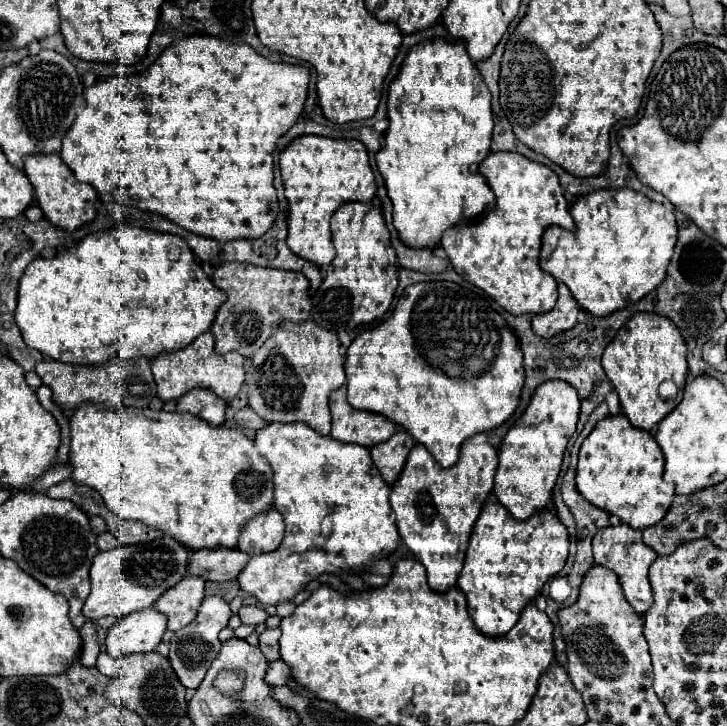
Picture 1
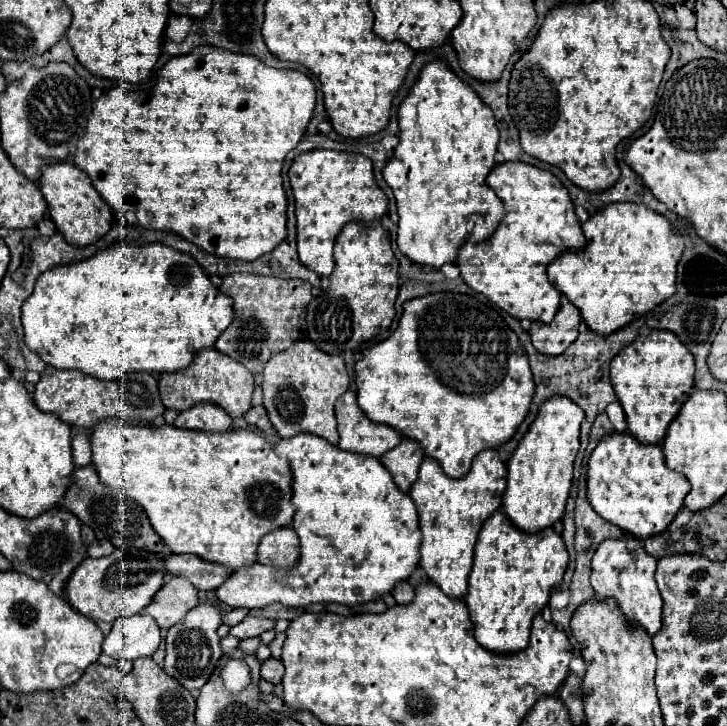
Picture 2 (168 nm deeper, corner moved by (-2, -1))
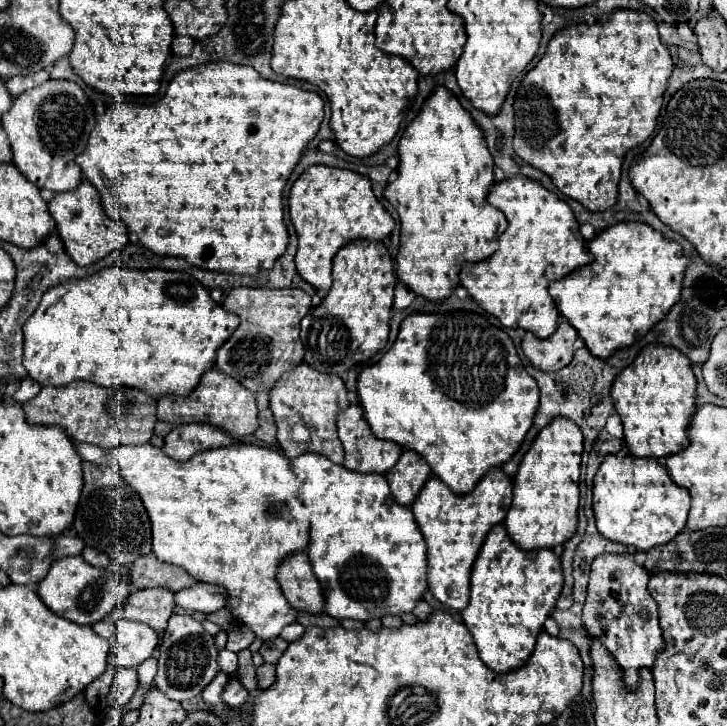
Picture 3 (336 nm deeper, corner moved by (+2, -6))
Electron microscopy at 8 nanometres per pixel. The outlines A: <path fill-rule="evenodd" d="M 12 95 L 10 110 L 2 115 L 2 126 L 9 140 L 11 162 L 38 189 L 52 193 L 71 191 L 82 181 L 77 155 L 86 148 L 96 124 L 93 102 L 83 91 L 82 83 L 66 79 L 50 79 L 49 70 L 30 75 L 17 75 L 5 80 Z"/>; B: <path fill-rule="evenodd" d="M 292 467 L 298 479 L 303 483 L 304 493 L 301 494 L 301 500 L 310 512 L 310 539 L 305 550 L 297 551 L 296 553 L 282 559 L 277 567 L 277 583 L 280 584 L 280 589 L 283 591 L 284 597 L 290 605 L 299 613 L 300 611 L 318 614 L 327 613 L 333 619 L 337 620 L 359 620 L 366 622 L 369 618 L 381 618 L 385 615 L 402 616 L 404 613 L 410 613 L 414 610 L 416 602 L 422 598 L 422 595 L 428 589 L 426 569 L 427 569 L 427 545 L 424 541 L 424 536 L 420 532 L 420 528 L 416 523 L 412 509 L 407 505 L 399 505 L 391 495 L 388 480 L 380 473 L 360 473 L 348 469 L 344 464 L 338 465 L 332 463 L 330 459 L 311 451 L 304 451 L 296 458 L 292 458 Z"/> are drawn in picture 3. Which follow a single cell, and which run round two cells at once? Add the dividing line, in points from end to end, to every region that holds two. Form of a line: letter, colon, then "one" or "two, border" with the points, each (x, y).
A: two, border (49, 79), (43, 80), (36, 86), (28, 88), (12, 97)
B: two, border (305, 550), (304, 552), (308, 557), (313, 575), (321, 588), (323, 611)

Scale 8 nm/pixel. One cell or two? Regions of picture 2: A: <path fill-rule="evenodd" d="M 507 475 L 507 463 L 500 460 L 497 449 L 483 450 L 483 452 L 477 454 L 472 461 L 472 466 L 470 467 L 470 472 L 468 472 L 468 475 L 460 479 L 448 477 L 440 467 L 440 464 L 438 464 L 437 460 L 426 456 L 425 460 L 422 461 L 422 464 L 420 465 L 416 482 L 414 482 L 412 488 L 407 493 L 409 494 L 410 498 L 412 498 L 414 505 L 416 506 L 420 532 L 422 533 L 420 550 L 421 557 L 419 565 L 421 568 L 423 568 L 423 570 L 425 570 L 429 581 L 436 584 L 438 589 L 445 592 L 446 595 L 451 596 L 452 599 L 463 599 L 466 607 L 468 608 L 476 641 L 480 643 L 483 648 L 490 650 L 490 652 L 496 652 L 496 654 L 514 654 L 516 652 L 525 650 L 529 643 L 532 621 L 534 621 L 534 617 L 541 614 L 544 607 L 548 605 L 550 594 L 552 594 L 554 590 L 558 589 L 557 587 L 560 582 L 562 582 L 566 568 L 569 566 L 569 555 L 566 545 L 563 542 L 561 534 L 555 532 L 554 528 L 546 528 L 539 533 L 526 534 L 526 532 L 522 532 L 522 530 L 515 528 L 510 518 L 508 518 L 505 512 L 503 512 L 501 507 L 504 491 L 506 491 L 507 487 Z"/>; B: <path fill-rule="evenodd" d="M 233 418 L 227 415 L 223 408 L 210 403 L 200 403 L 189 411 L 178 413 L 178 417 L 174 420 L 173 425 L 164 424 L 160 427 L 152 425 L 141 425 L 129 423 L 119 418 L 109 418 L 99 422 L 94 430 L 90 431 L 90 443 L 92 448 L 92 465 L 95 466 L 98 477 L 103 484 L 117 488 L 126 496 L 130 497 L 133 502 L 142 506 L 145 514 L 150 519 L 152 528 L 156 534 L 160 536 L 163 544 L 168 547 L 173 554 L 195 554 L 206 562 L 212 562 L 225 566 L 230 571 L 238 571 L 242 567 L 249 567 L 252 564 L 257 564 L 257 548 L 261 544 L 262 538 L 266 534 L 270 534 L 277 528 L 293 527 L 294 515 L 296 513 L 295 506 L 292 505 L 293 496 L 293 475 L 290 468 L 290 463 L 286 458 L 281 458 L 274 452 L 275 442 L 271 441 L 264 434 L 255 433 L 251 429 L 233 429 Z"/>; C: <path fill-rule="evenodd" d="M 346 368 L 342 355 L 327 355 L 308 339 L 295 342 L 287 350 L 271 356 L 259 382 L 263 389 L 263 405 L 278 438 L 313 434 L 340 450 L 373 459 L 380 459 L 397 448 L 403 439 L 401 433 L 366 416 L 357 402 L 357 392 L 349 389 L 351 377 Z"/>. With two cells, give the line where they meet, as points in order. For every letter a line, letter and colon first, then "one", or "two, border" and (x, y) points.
A: two, border (500, 509), (496, 509), (483, 522), (477, 533), (467, 590), (463, 598)
B: two, border (172, 425), (202, 431), (228, 431), (232, 429)
C: two, border (348, 388), (334, 404), (338, 435), (337, 447)

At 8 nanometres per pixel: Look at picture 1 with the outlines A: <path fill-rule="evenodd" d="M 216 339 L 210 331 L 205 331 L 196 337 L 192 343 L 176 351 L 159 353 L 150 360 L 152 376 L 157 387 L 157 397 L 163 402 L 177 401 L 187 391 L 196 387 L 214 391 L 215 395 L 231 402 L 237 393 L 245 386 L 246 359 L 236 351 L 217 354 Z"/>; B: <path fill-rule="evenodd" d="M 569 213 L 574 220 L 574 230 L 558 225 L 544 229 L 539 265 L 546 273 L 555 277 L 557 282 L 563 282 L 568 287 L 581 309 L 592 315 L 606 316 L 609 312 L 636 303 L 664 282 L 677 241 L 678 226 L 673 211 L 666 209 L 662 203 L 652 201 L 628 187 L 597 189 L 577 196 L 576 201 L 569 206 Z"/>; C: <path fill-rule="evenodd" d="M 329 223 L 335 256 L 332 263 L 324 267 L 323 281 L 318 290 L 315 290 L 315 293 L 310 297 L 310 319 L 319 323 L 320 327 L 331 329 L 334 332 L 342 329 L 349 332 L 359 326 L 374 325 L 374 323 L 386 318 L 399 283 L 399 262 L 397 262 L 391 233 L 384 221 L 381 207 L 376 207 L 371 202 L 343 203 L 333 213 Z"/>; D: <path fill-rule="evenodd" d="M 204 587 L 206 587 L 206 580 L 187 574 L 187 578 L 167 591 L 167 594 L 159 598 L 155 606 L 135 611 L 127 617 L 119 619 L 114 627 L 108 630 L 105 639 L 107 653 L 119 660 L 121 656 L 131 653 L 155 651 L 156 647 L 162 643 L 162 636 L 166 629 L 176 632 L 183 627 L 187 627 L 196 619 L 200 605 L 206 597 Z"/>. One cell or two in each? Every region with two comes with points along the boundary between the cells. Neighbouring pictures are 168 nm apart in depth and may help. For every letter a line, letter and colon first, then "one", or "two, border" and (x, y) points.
A: one
B: one
C: one
D: two, border (152, 607), (159, 610), (167, 618), (167, 628)

